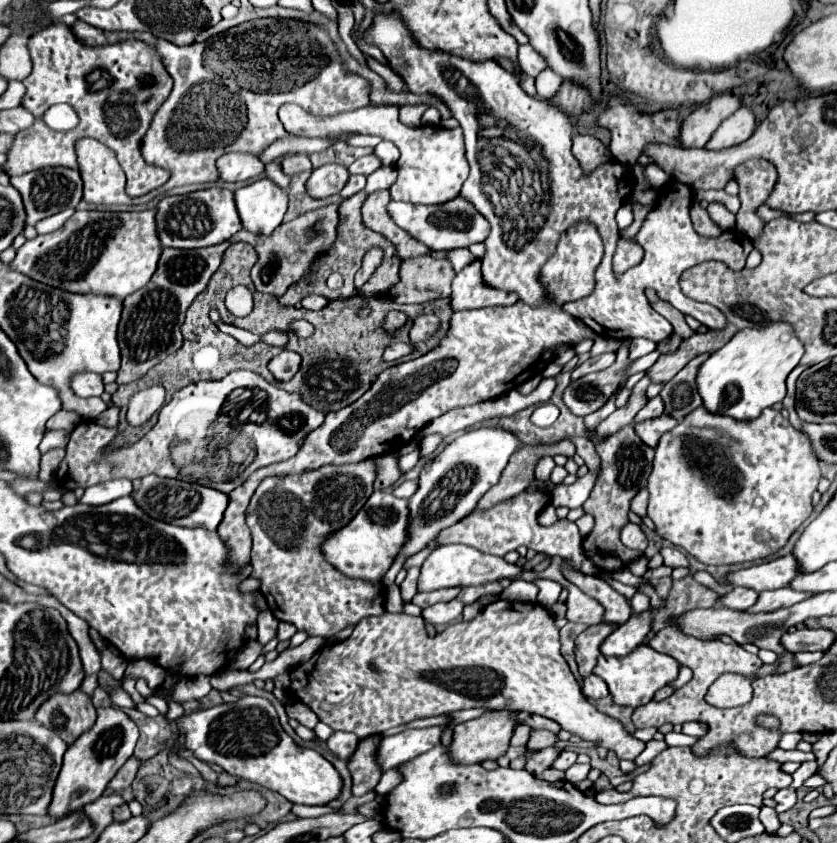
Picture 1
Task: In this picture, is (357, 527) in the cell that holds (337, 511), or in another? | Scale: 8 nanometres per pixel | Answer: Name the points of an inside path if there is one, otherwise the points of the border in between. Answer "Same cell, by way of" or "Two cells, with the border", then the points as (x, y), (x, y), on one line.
Two cells, with the border (374, 490), (366, 504), (358, 510), (356, 516), (346, 525), (343, 525), (343, 528), (335, 529), (331, 534), (323, 537), (319, 547)

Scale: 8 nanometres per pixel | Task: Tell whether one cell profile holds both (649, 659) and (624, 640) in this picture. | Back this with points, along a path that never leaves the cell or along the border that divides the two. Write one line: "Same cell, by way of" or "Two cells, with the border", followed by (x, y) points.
Two cells, with the border (601, 655), (609, 657), (624, 657), (630, 654), (630, 652), (633, 652), (638, 646), (641, 646), (643, 643), (646, 642)

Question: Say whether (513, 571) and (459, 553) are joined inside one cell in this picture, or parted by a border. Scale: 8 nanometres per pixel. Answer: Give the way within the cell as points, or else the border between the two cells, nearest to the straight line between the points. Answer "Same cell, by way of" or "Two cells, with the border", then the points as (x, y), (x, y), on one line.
Same cell, by way of (486, 560)

